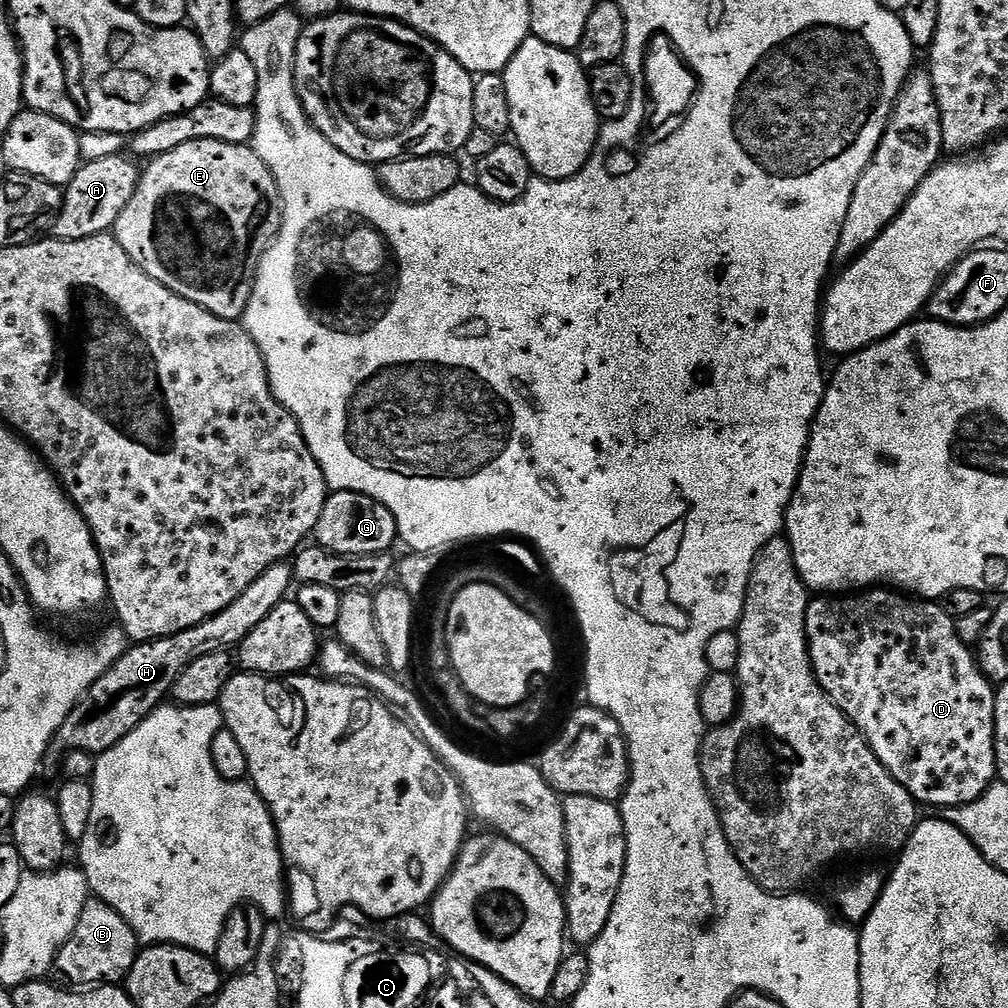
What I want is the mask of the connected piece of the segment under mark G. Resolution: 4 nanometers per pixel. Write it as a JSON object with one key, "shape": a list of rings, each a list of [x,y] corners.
{"shape":[[[333,491],[322,506],[314,540],[319,547],[325,548],[333,556],[350,554],[378,554],[389,551],[397,543],[396,519],[382,502],[361,492]]]}

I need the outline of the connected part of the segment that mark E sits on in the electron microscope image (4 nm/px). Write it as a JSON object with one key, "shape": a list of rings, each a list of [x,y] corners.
{"shape":[[[217,140],[186,142],[182,146],[178,146],[178,150],[170,150],[161,156],[151,157],[147,161],[147,164],[143,171],[141,171],[140,184],[136,187],[136,192],[130,198],[126,210],[122,210],[122,214],[116,220],[116,227],[114,229],[116,240],[122,246],[122,250],[126,250],[126,254],[130,254],[133,262],[146,275],[157,280],[162,286],[166,286],[174,294],[178,294],[182,298],[186,298],[190,302],[202,306],[210,314],[214,314],[218,318],[239,321],[243,317],[245,310],[247,310],[248,303],[252,297],[252,288],[256,284],[256,268],[259,266],[260,260],[264,256],[264,252],[267,250],[269,244],[280,233],[282,205],[280,202],[280,191],[276,185],[274,174],[268,169],[266,162],[262,162],[262,158],[258,158],[258,154],[251,146],[218,142]]]}

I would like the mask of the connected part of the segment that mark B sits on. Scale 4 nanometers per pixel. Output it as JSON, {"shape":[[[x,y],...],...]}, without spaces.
{"shape":[[[89,898],[82,910],[82,918],[78,918],[78,926],[74,926],[74,934],[70,934],[70,938],[61,946],[54,968],[72,986],[119,985],[127,981],[137,951],[138,941],[134,930],[130,930],[130,922],[126,922],[118,910],[106,906],[106,902],[99,898]]]}

